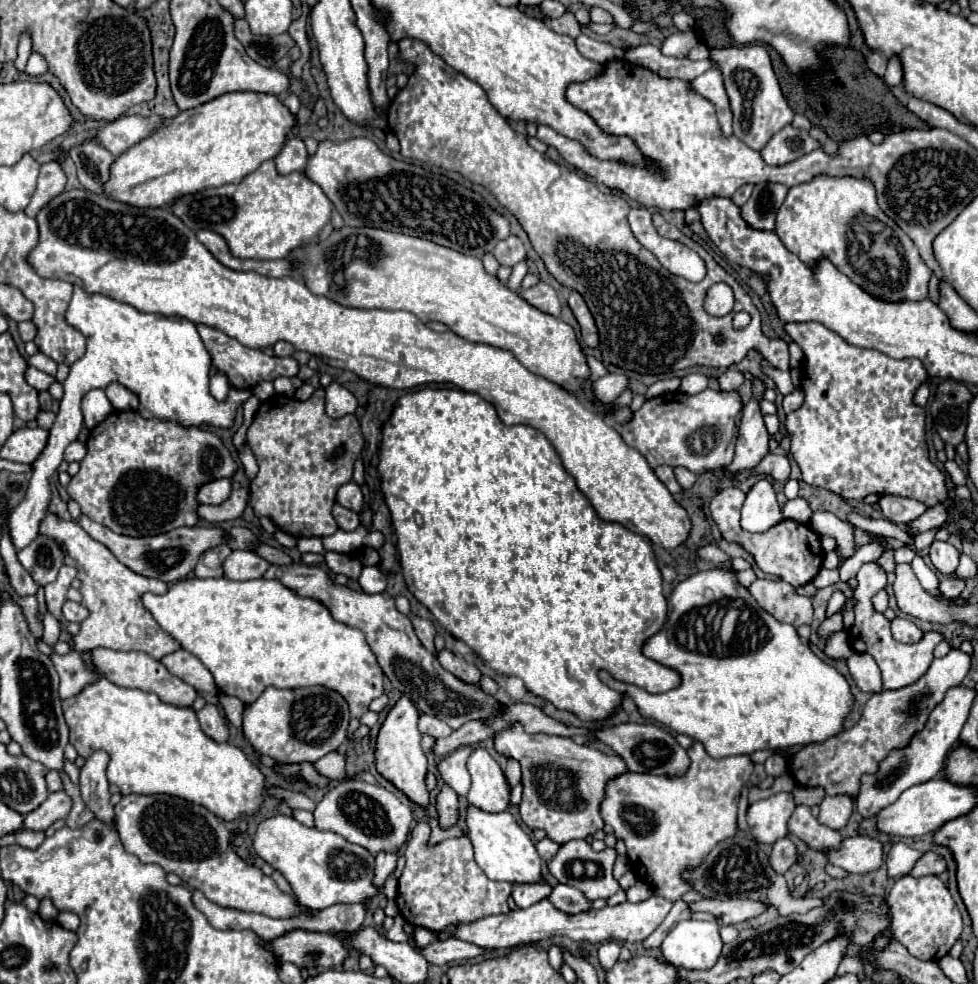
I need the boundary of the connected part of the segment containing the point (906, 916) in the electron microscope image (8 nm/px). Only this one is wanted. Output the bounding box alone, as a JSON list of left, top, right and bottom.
[888,876,962,962]

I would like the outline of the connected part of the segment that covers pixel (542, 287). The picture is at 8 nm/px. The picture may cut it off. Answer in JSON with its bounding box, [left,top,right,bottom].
[518,282,560,316]

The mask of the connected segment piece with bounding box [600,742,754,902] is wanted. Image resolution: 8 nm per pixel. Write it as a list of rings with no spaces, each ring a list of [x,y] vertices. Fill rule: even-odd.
[[[700,742],[690,750],[690,770],[684,778],[664,778],[652,774],[626,772],[608,782],[606,800],[602,802],[602,818],[614,828],[614,836],[626,844],[626,854],[638,876],[652,886],[656,896],[680,900],[692,884],[682,880],[684,870],[698,868],[704,856],[726,838],[736,834],[738,798],[754,770],[748,756],[712,758]]]

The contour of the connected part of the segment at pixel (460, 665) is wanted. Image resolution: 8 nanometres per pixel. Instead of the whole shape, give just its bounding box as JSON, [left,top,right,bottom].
[438,648,480,684]

